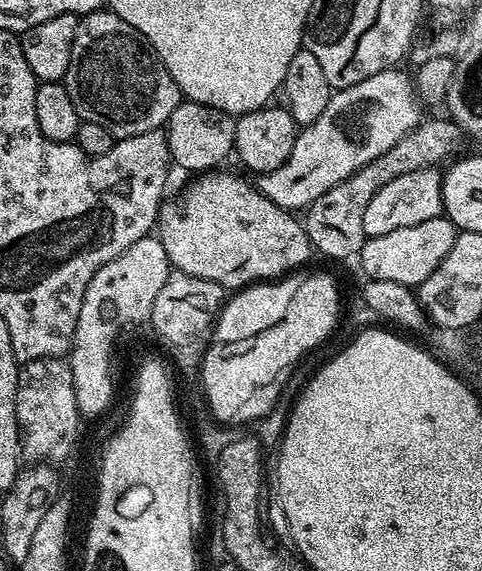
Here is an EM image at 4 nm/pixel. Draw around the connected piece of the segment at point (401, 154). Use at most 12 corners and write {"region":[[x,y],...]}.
{"region":[[427,118],[306,209],[317,252],[355,258],[375,193],[441,164],[466,136]]}

